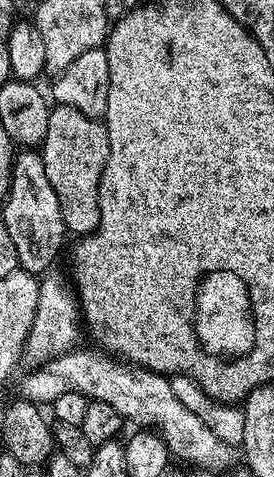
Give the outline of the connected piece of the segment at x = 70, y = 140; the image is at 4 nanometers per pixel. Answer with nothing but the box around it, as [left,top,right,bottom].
[42,104,110,235]

